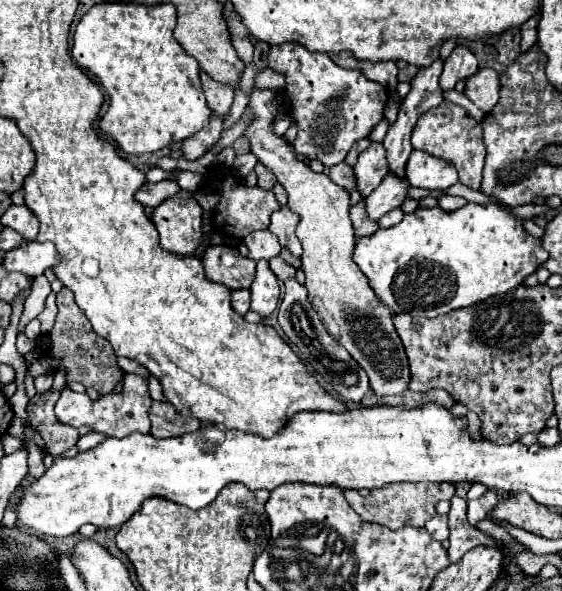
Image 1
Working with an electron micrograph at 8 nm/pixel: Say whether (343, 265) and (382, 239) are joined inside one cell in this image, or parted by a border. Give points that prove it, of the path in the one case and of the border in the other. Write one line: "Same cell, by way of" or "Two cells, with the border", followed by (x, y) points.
Two cells, with the border (356, 239), (354, 261), (369, 277), (369, 282), (372, 284), (382, 305), (389, 307), (394, 315)

